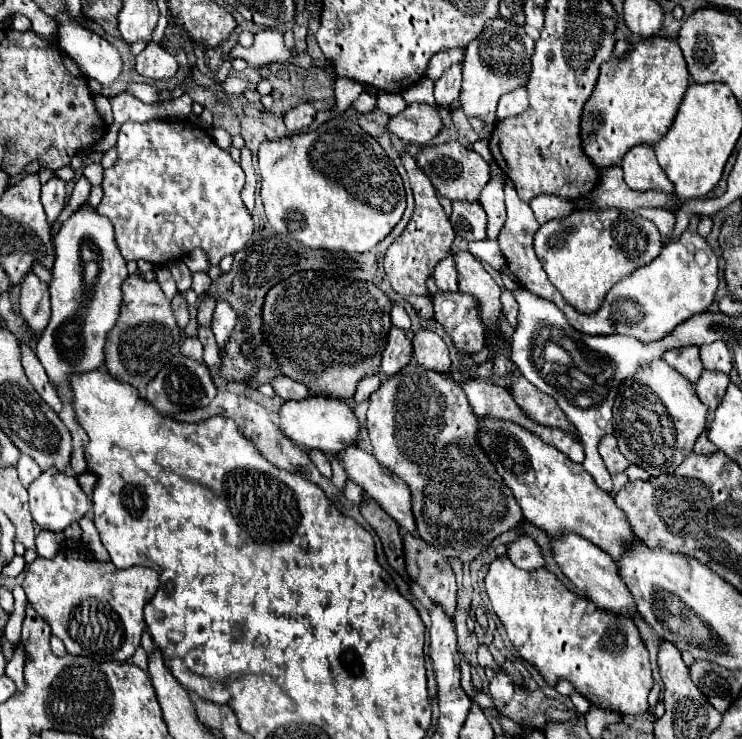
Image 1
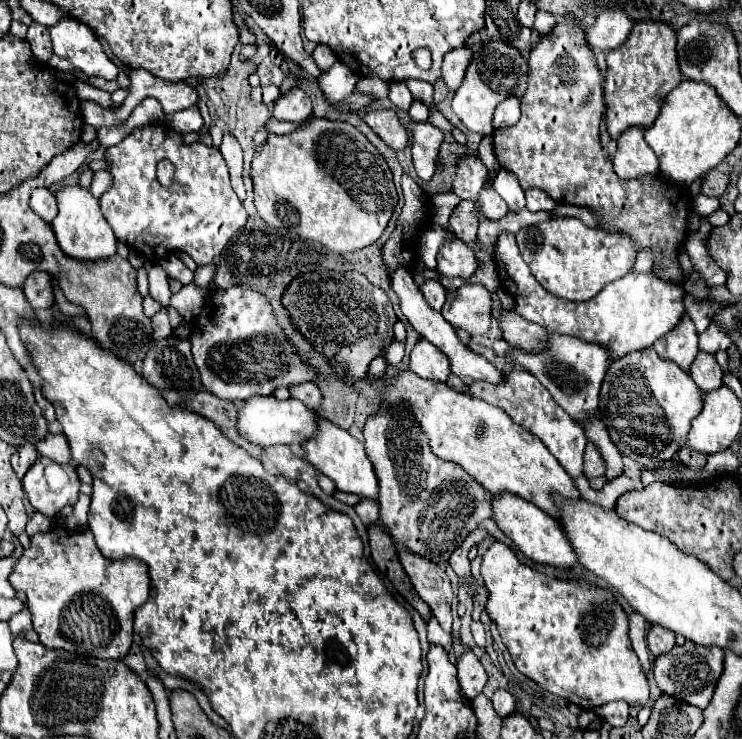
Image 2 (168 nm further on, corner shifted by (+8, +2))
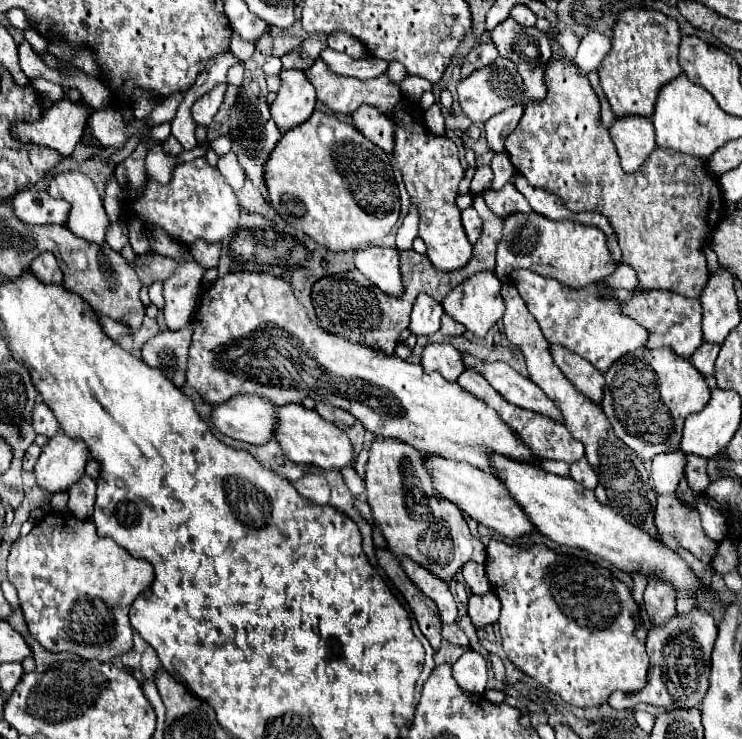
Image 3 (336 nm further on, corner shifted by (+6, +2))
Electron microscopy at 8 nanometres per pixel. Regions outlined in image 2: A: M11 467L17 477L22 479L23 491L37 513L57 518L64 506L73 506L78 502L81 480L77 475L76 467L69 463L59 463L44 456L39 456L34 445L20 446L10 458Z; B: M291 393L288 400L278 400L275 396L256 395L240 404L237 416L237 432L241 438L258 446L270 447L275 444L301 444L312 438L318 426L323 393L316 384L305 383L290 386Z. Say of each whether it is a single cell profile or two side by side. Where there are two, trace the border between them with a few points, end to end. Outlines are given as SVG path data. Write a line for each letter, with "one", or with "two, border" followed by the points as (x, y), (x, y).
A: two, border (39, 456), (28, 467), (23, 478)
B: two, border (292, 398), (295, 397), (306, 407), (319, 413)

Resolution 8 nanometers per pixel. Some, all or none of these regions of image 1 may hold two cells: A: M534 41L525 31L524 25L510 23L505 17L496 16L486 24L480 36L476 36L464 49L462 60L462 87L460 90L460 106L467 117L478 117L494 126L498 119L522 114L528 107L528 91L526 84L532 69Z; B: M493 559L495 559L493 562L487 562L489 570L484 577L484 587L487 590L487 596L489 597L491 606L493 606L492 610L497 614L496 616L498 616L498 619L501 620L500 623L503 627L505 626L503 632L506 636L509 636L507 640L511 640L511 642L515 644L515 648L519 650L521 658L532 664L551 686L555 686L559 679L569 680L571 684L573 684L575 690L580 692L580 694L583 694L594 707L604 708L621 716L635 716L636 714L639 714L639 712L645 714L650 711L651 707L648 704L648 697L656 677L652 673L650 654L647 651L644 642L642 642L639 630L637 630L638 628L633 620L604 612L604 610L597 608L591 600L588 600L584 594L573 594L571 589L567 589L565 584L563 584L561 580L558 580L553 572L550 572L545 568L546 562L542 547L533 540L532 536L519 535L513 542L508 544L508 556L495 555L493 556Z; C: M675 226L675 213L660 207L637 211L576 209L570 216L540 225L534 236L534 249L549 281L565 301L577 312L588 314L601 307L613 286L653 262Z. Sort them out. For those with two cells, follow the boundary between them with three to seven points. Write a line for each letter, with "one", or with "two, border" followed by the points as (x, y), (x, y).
A: two, border (525, 87), (515, 87), (498, 100), (495, 109), (495, 117), (497, 119)
B: two, border (507, 557), (518, 567), (526, 571), (545, 569)
C: two, border (635, 212), (649, 218), (664, 238)

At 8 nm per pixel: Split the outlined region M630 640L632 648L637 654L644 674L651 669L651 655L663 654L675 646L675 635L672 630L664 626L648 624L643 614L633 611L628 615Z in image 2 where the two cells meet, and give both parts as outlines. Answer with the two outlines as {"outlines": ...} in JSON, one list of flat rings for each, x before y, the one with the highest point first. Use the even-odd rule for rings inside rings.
{"outlines":[[[633,611,628,615,628,625,630,629,630,640,632,648,637,654,644,674,648,674,651,669,650,650,646,642,646,631,648,623,643,614]],[[648,625,646,631,646,642,651,655,663,654,675,646,675,635,672,630,665,629,660,625]]]}

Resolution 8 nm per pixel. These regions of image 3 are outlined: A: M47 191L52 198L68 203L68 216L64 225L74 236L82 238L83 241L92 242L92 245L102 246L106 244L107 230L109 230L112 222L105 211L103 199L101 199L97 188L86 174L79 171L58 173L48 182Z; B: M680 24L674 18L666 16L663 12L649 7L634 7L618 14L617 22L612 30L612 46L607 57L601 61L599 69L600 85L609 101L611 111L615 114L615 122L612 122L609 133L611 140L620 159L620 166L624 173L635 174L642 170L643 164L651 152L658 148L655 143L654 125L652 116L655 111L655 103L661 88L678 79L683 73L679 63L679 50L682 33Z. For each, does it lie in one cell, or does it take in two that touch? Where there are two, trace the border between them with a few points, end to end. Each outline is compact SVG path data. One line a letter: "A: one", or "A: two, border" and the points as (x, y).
A: one
B: two, border (616, 118), (626, 115), (641, 115), (651, 119)

